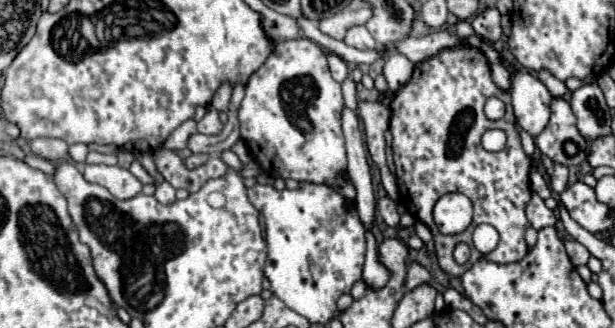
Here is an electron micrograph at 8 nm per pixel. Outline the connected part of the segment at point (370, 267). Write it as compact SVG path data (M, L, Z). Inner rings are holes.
M366 230L366 262L364 262L364 270L362 270L362 278L366 280L368 286L372 288L382 288L388 282L388 270L378 262L376 258L376 240L370 234L370 230Z

